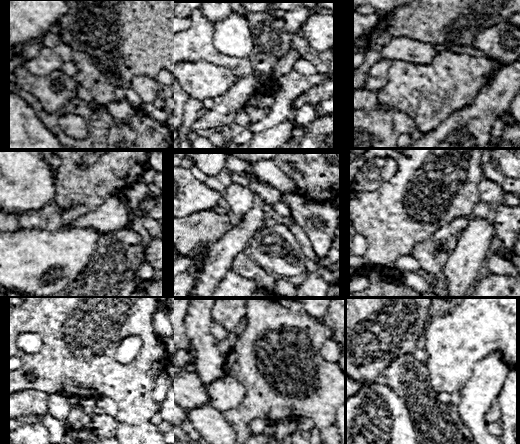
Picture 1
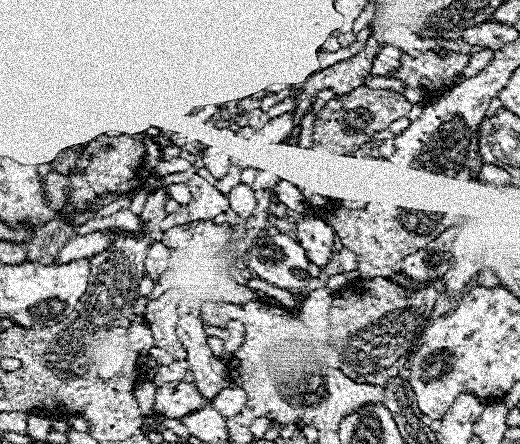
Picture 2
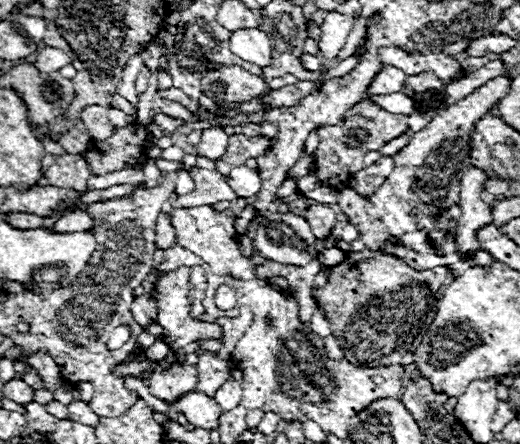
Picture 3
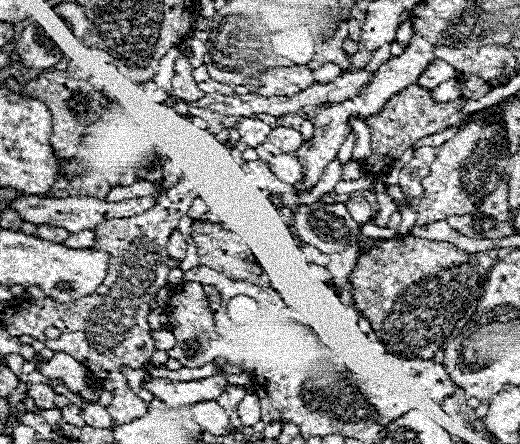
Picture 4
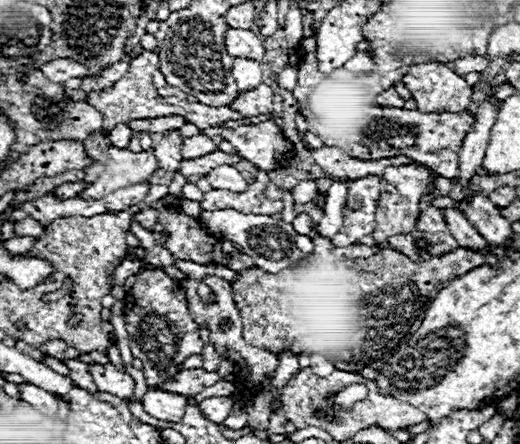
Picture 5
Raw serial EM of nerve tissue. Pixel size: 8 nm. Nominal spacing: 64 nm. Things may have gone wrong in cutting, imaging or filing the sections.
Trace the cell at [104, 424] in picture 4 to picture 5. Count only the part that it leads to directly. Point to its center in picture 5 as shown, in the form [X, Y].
[37, 398]

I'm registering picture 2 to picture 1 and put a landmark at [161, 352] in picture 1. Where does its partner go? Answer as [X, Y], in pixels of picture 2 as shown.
[146, 369]

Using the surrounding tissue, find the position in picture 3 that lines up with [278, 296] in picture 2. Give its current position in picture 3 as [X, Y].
[283, 277]

